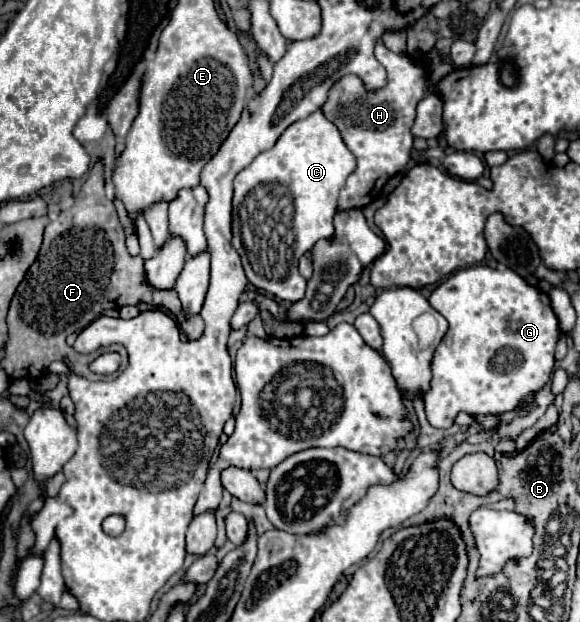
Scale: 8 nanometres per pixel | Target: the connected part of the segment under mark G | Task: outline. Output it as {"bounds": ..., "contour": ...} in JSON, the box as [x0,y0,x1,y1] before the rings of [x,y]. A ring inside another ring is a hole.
{"bounds":[424,265,560,429],"contour":[[[474,265],[452,273],[440,283],[428,303],[448,321],[448,331],[434,351],[430,369],[430,389],[424,393],[424,409],[432,427],[448,429],[460,411],[474,415],[482,413],[508,413],[524,403],[530,393],[542,391],[554,369],[554,349],[560,337],[558,317],[552,311],[550,297],[540,287],[526,283],[512,269],[490,269]]]}

